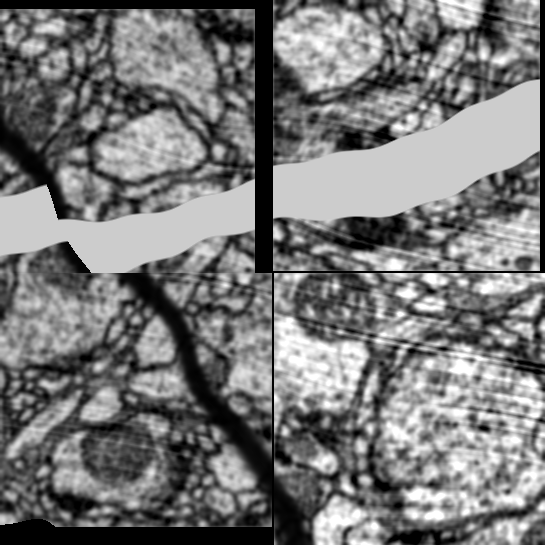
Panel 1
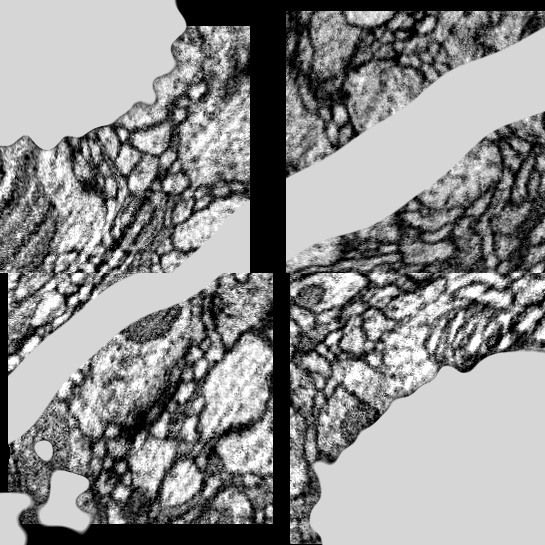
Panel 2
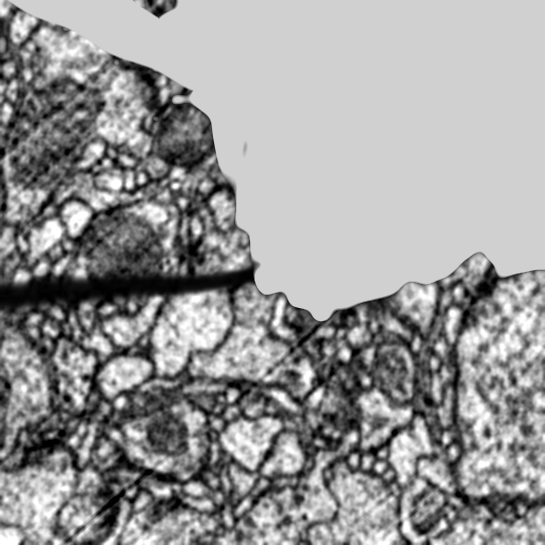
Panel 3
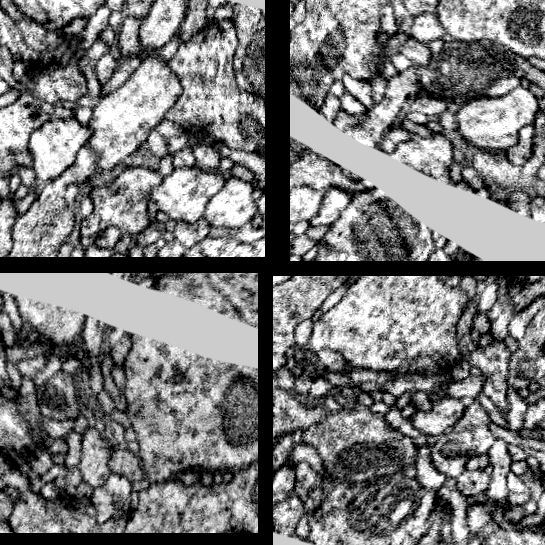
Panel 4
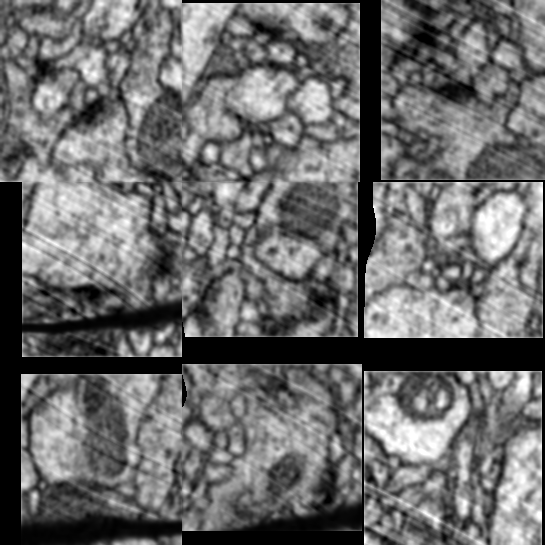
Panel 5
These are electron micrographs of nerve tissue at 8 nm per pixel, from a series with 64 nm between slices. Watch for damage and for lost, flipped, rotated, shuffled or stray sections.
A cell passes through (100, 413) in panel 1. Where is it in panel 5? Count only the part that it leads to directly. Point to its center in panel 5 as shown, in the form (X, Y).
(496, 225)

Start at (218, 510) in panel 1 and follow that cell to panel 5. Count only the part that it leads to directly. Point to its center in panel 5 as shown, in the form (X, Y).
(288, 133)

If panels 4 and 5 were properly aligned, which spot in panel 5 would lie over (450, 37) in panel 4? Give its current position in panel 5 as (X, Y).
(43, 483)

